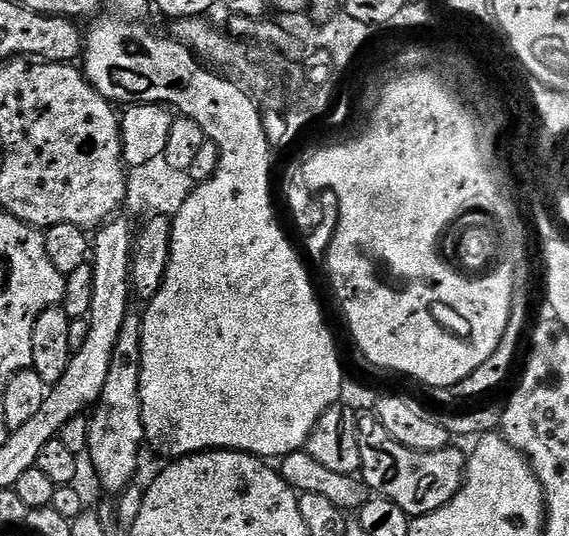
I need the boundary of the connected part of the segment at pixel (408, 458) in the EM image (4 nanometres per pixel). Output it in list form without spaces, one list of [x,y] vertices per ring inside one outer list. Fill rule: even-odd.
[[[364,422],[359,432],[361,478],[367,484],[368,492],[393,501],[393,505],[401,505],[407,515],[414,517],[441,509],[463,488],[468,456],[464,452],[462,455],[458,446],[452,445],[433,453],[405,449],[405,445],[393,441],[393,437],[371,423]]]

